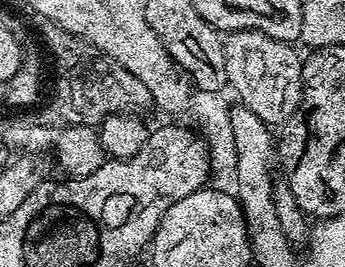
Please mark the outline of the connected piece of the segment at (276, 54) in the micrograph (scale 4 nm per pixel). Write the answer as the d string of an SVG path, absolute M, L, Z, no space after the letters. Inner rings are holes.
M257 30L228 32L223 52L228 86L237 93L242 106L257 114L263 123L275 127L287 121L298 109L303 96L303 59L286 41Z

